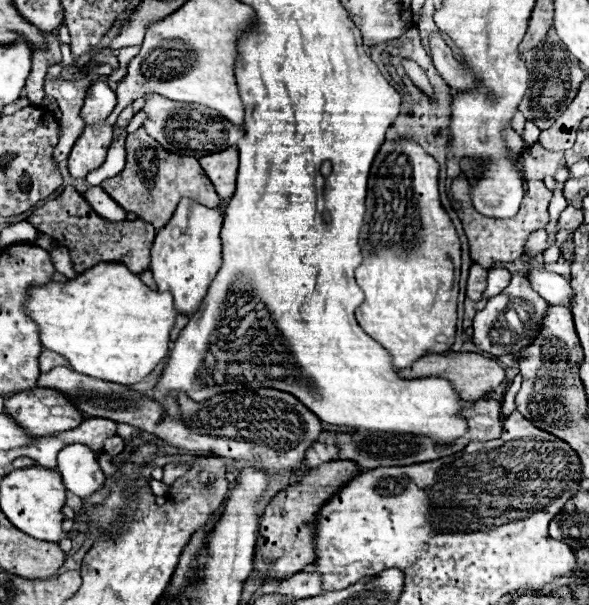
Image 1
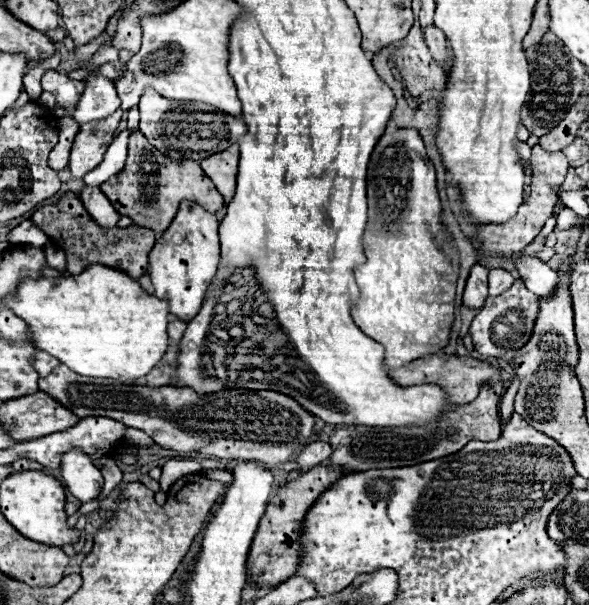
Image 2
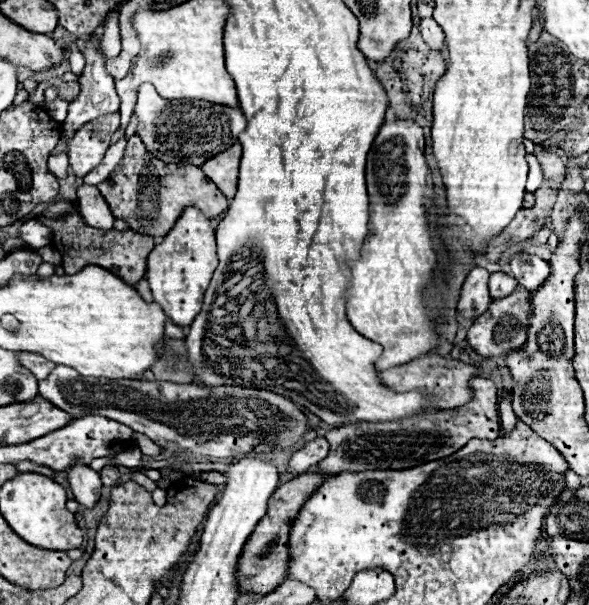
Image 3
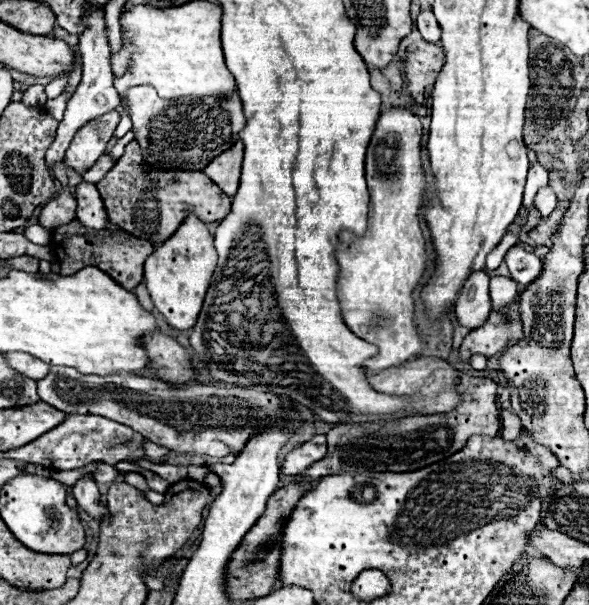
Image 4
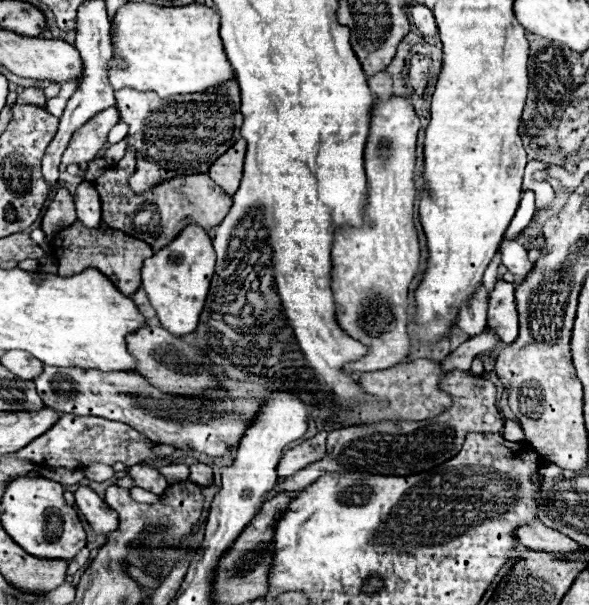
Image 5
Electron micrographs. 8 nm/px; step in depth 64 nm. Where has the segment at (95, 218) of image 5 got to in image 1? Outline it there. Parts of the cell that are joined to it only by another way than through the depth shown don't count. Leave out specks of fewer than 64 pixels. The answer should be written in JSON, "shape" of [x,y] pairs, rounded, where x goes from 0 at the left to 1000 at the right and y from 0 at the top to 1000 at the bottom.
{"shape":[[[170,307],[149,311],[139,324],[149,331],[149,337],[156,340],[156,347],[160,347],[170,360],[177,360],[177,364],[183,364],[183,367],[207,367],[207,364],[214,360],[214,350],[211,350],[197,334],[190,334]]]}

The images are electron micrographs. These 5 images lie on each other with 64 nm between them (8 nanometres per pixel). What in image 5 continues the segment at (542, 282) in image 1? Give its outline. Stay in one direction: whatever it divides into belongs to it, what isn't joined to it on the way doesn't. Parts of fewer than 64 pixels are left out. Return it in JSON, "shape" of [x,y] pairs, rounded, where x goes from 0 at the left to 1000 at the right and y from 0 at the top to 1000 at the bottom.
{"shape":[[[852,397],[849,420],[852,420],[852,436],[862,443],[862,450],[876,456],[876,469],[896,456],[900,433],[890,407],[883,407],[876,397]]]}

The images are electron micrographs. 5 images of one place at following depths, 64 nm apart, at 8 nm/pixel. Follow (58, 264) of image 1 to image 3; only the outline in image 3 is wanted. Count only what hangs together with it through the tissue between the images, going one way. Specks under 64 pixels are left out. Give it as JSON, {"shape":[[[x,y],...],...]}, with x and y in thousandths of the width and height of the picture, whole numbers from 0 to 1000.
{"shape":[[[75,407],[75,410],[58,410],[58,413],[61,413],[61,420],[68,420],[68,423],[75,426],[75,433],[85,433],[85,436],[92,436],[92,440],[105,436],[102,420],[98,420],[95,413],[88,413],[85,407]]]}

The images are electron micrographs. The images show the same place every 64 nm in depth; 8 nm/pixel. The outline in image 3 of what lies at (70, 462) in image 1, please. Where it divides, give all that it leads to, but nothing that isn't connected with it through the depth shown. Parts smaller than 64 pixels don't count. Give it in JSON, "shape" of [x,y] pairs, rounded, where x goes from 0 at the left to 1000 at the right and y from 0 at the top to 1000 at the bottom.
{"shape":[[[126,767],[122,774],[115,774],[115,800],[122,807],[126,823],[146,836],[146,840],[160,840],[163,830],[170,826],[170,787],[166,780],[160,780],[156,774],[143,770],[143,767]]]}

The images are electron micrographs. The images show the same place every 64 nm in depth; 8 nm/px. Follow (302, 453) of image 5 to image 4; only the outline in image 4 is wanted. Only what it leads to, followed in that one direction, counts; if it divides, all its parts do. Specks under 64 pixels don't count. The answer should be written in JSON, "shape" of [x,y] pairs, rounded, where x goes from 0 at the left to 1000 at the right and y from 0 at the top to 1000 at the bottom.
{"shape":[[[537,717],[530,727],[516,731],[513,737],[506,737],[486,750],[486,760],[482,760],[475,780],[489,783],[489,787],[503,787],[513,777],[520,777],[523,770],[530,770],[533,764],[547,760],[550,754],[553,754],[553,721]]]}

